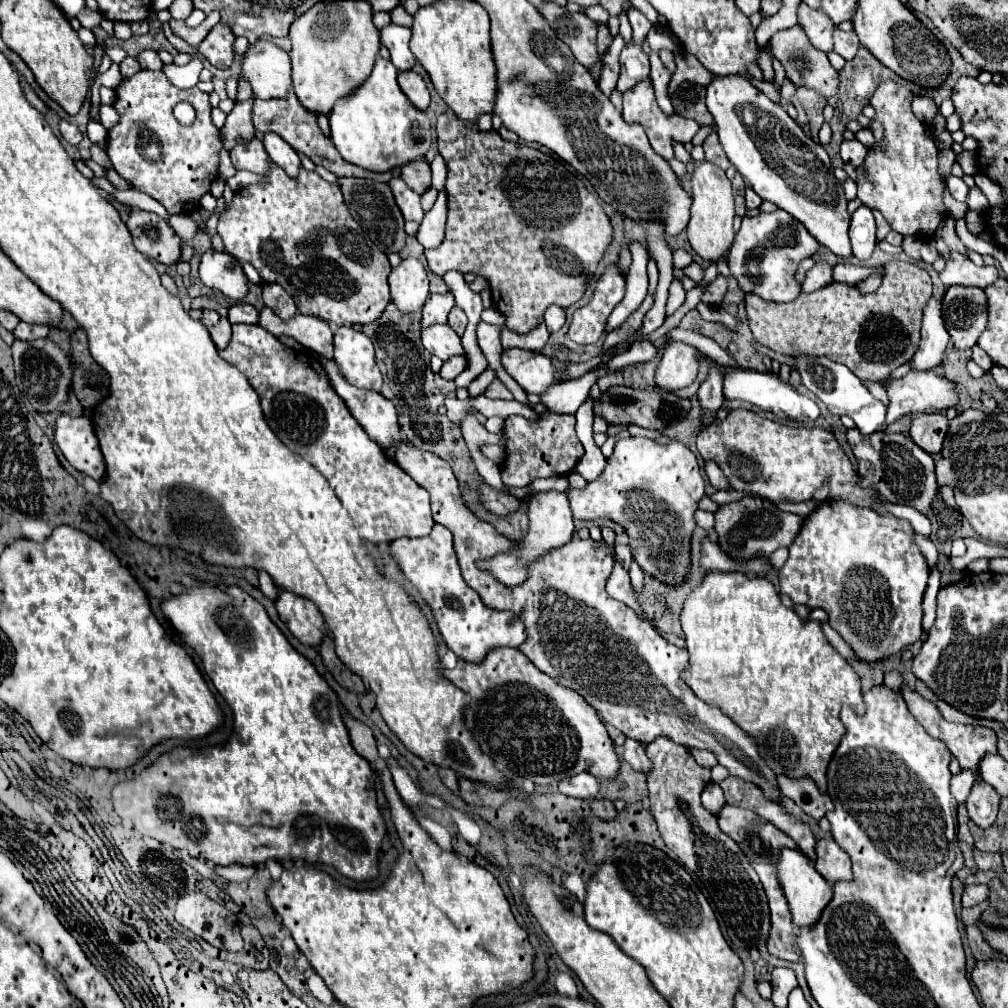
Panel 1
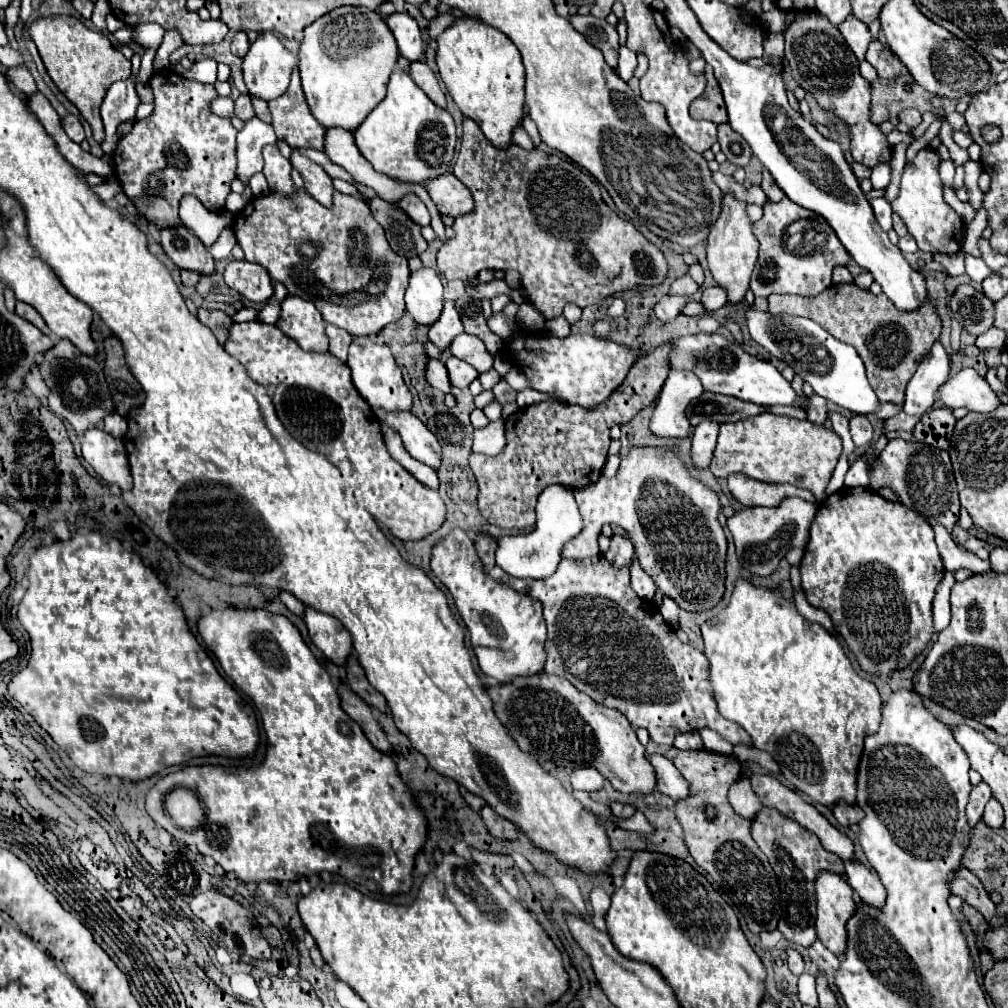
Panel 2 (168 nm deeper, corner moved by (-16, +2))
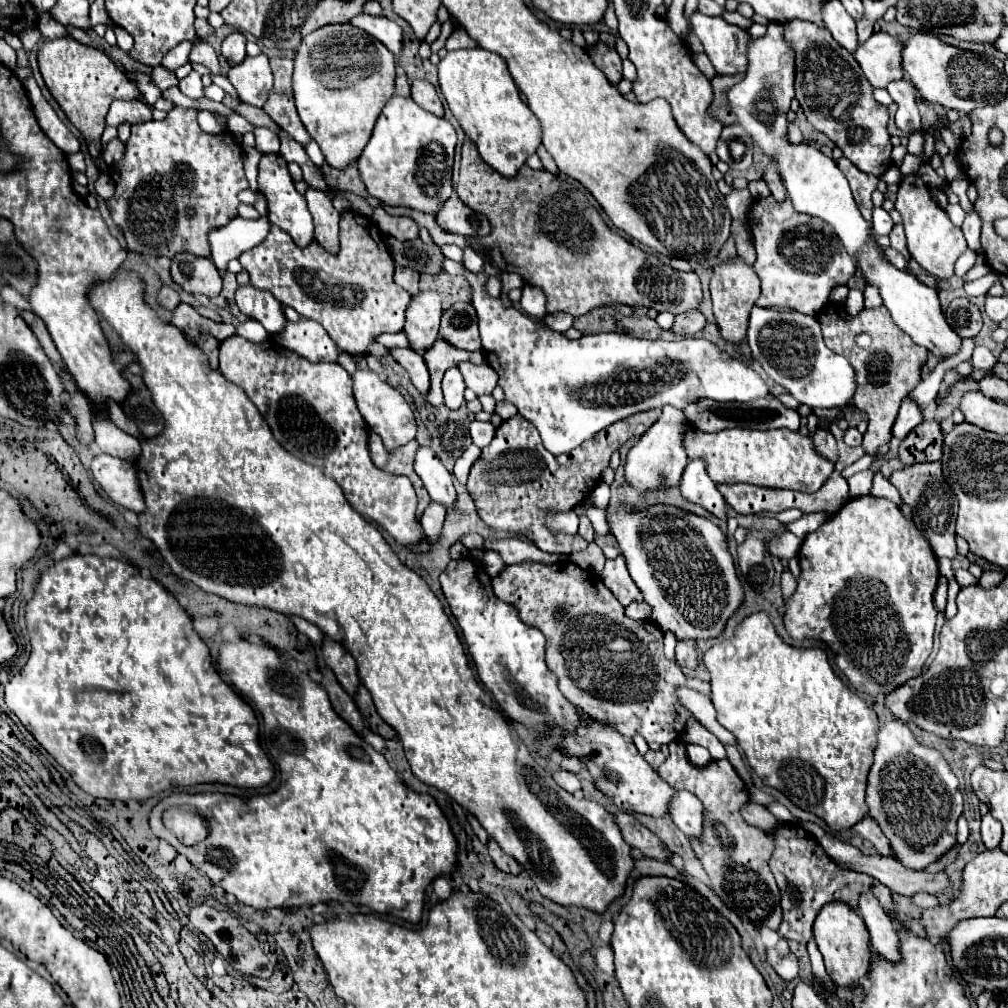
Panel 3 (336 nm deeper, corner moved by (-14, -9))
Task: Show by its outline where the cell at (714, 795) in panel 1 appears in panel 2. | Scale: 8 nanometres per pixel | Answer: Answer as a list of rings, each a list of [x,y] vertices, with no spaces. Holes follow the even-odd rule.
[[[740,778],[738,782],[732,784],[730,792],[728,792],[728,800],[730,800],[730,806],[744,818],[752,820],[758,810],[762,810],[762,802],[760,798],[752,792],[752,786],[750,786],[750,780],[748,778]]]

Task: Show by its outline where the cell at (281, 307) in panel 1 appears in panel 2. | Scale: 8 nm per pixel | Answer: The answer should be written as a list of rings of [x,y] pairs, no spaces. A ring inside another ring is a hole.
[[[288,296],[280,304],[280,308],[282,312],[276,326],[284,330],[288,338],[292,338],[302,350],[308,350],[308,352],[328,350],[326,322],[312,302],[296,296]]]

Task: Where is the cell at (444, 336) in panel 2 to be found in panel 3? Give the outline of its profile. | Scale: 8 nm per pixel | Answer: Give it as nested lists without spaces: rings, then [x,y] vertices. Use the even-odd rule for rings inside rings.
[[[442,337],[424,353],[424,361],[430,369],[430,381],[432,387],[428,391],[428,401],[432,405],[440,405],[442,401],[442,391],[440,391],[440,381],[444,377],[444,371],[450,367],[456,367],[460,361],[472,361],[472,363],[482,363],[484,355],[474,355],[464,349],[454,349],[448,341],[442,341]]]

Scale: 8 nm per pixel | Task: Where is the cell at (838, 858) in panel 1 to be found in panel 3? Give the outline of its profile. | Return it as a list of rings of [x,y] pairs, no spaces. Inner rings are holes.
[[[862,893],[858,903],[858,913],[864,919],[866,929],[870,933],[872,951],[890,961],[898,961],[900,959],[898,933],[892,927],[890,915],[882,909],[882,905],[872,893]]]

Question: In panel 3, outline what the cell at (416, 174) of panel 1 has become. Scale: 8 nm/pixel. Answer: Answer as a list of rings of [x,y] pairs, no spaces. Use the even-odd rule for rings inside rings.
[[[456,195],[442,205],[442,209],[436,213],[436,223],[448,231],[458,235],[488,235],[490,223],[484,215],[474,213],[470,207],[466,207]]]

